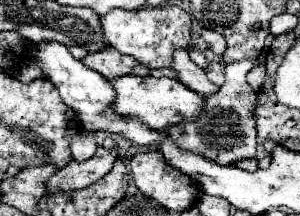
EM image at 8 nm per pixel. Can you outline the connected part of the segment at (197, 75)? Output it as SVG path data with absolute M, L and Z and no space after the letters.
M176 51L172 67L178 71L178 81L182 81L192 91L198 91L202 97L210 97L218 91L218 85L208 81L204 69L194 65L186 51Z

